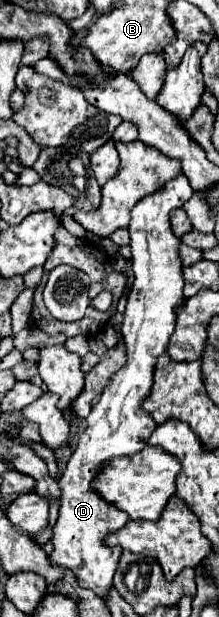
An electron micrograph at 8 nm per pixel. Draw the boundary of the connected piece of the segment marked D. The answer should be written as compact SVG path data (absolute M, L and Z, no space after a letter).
M185 175L175 177L163 189L153 195L147 195L131 209L131 251L133 251L133 289L129 293L125 321L121 325L121 335L127 345L127 365L117 371L109 385L103 389L99 403L93 407L87 417L87 429L81 435L65 473L59 479L61 487L61 507L59 517L53 527L53 547L51 561L59 567L71 569L81 587L93 589L99 597L105 597L105 591L113 585L113 573L117 569L121 551L119 547L107 547L105 537L113 531L119 531L129 523L127 513L115 509L109 501L103 501L95 487L93 479L99 475L99 469L111 459L127 457L139 453L157 423L141 407L143 401L151 395L153 371L157 357L167 351L169 337L175 329L177 309L183 303L183 265L179 257L181 241L171 233L169 213L175 207L181 207L191 199L193 189Z

